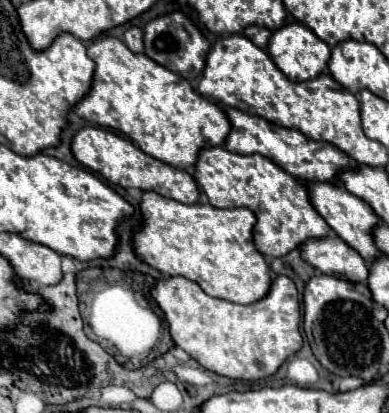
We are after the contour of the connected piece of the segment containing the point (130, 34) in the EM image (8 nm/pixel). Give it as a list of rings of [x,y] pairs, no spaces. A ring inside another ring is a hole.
[[[130,27],[124,33],[124,45],[132,51],[132,53],[142,53],[144,51],[144,43],[142,43],[142,31],[138,27]]]

